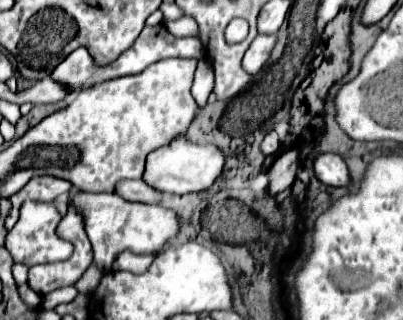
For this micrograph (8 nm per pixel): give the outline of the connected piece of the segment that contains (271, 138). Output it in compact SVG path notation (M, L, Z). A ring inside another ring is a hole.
M269 130L269 132L265 134L263 142L261 142L261 152L263 152L265 156L271 156L271 154L275 154L275 152L279 150L279 146L281 146L279 136L277 136L273 130Z

